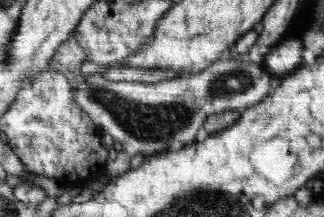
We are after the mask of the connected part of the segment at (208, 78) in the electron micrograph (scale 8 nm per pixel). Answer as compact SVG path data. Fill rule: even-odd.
M214 61L202 72L167 79L159 83L135 83L134 81L111 81L101 73L93 73L81 80L73 100L81 106L93 123L114 141L121 143L122 150L116 160L105 165L104 171L123 175L129 167L131 157L137 153L146 156L165 149L193 144L197 131L209 116L229 109L245 110L259 103L272 93L277 76L264 67L250 61Z

